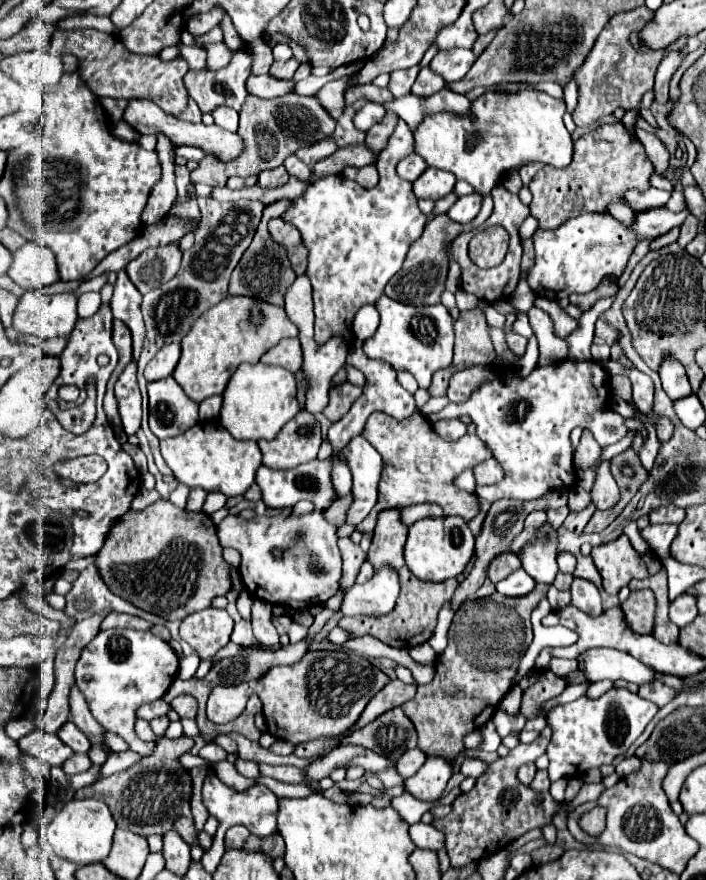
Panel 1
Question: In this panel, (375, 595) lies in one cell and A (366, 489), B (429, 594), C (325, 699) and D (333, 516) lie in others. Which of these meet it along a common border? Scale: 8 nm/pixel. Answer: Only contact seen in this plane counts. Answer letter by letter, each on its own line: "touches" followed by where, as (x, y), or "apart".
A: apart
B: touches (385, 613)
C: apart
D: apart

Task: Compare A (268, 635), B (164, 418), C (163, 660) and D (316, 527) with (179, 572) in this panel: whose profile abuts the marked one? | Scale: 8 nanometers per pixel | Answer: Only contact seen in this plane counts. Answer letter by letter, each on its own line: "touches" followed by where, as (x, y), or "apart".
A: apart
B: apart
C: apart
D: touches (218, 537)

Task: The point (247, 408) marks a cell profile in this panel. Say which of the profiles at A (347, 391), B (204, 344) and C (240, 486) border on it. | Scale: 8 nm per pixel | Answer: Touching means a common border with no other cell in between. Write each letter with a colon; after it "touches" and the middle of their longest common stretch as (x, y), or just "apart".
A: apart
B: touches (234, 372)
C: touches (232, 435)

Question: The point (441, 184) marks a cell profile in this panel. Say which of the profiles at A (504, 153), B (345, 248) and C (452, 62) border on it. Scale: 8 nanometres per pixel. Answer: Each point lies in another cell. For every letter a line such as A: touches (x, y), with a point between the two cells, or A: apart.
A: touches (445, 170)
B: touches (413, 191)
C: apart

